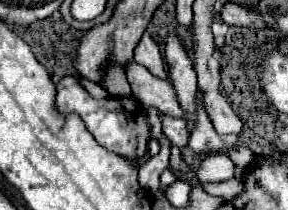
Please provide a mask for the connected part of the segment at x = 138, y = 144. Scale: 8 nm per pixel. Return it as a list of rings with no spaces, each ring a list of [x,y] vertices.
[[[67,75],[57,83],[57,95],[55,95],[55,107],[63,111],[63,115],[77,113],[87,131],[95,137],[97,143],[105,145],[105,149],[139,163],[141,157],[147,155],[147,143],[151,139],[149,135],[149,123],[147,123],[147,111],[145,107],[133,99],[133,97],[105,97],[105,99],[93,99],[75,77]]]

